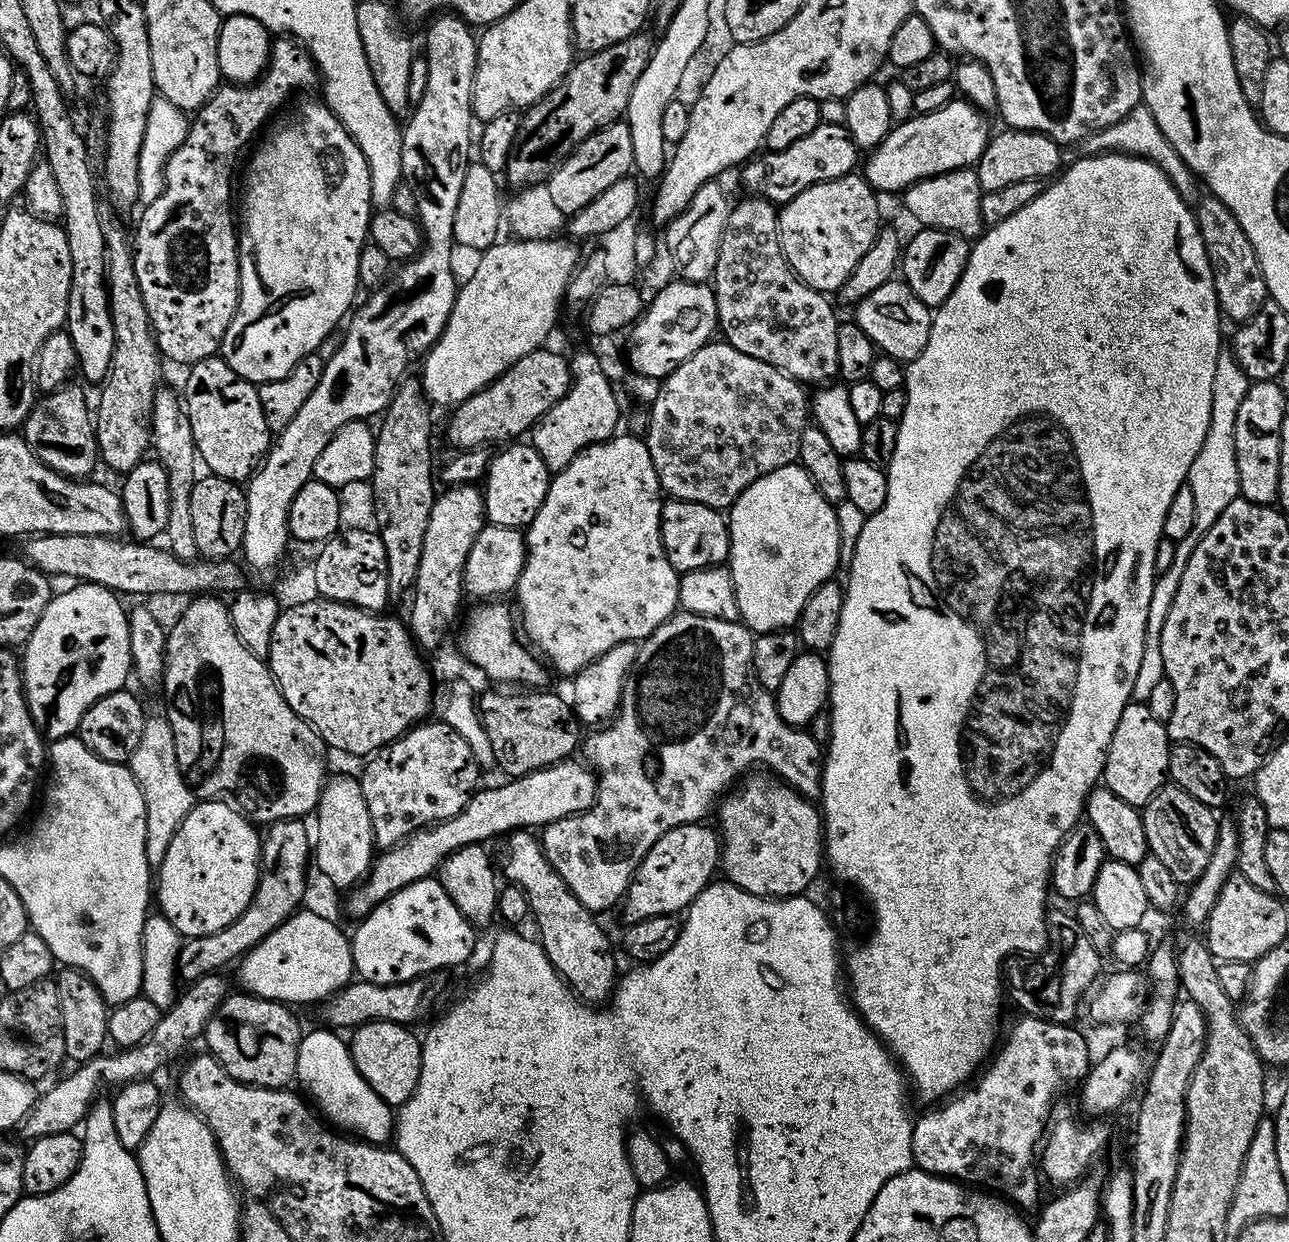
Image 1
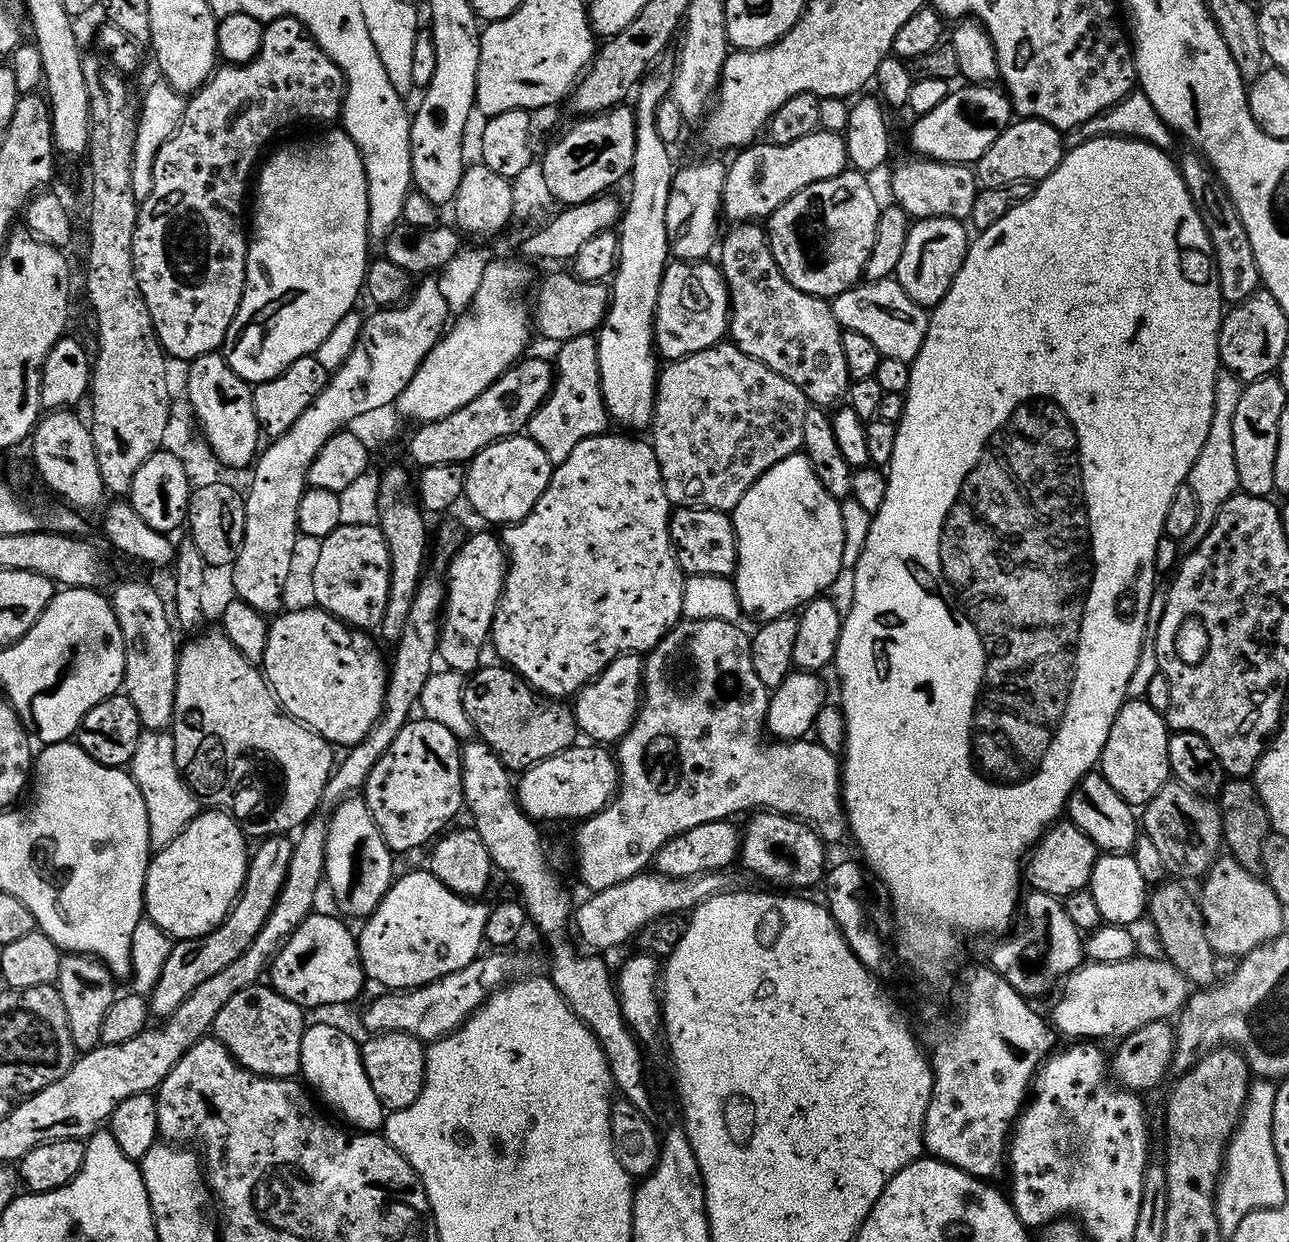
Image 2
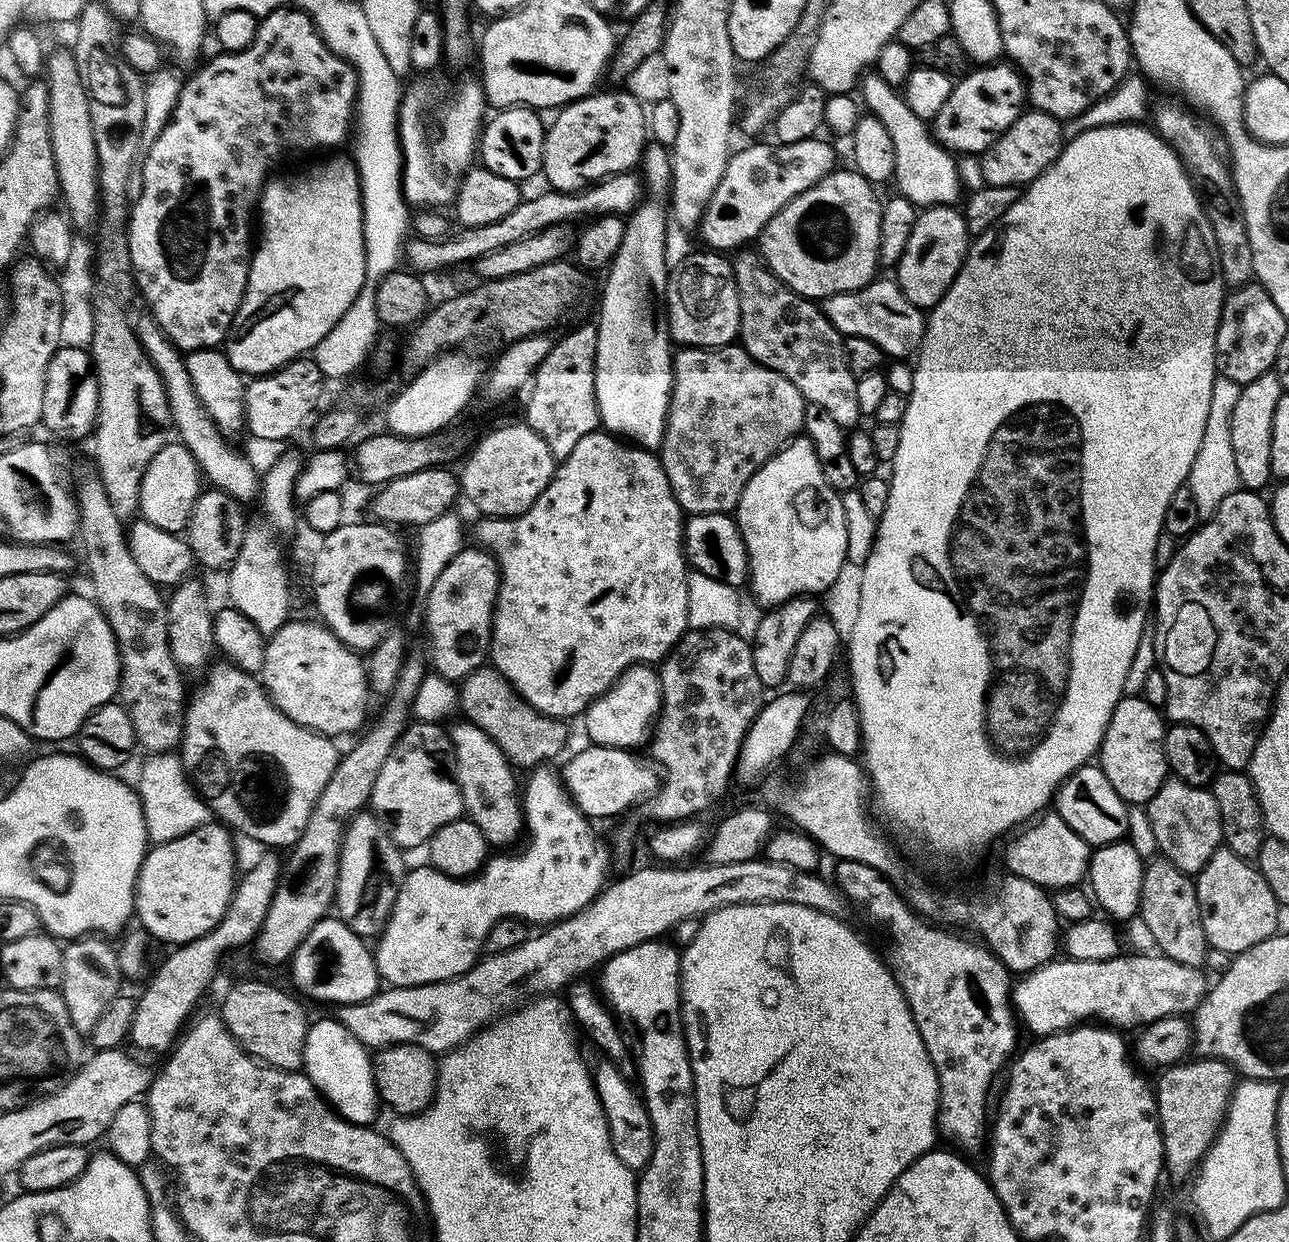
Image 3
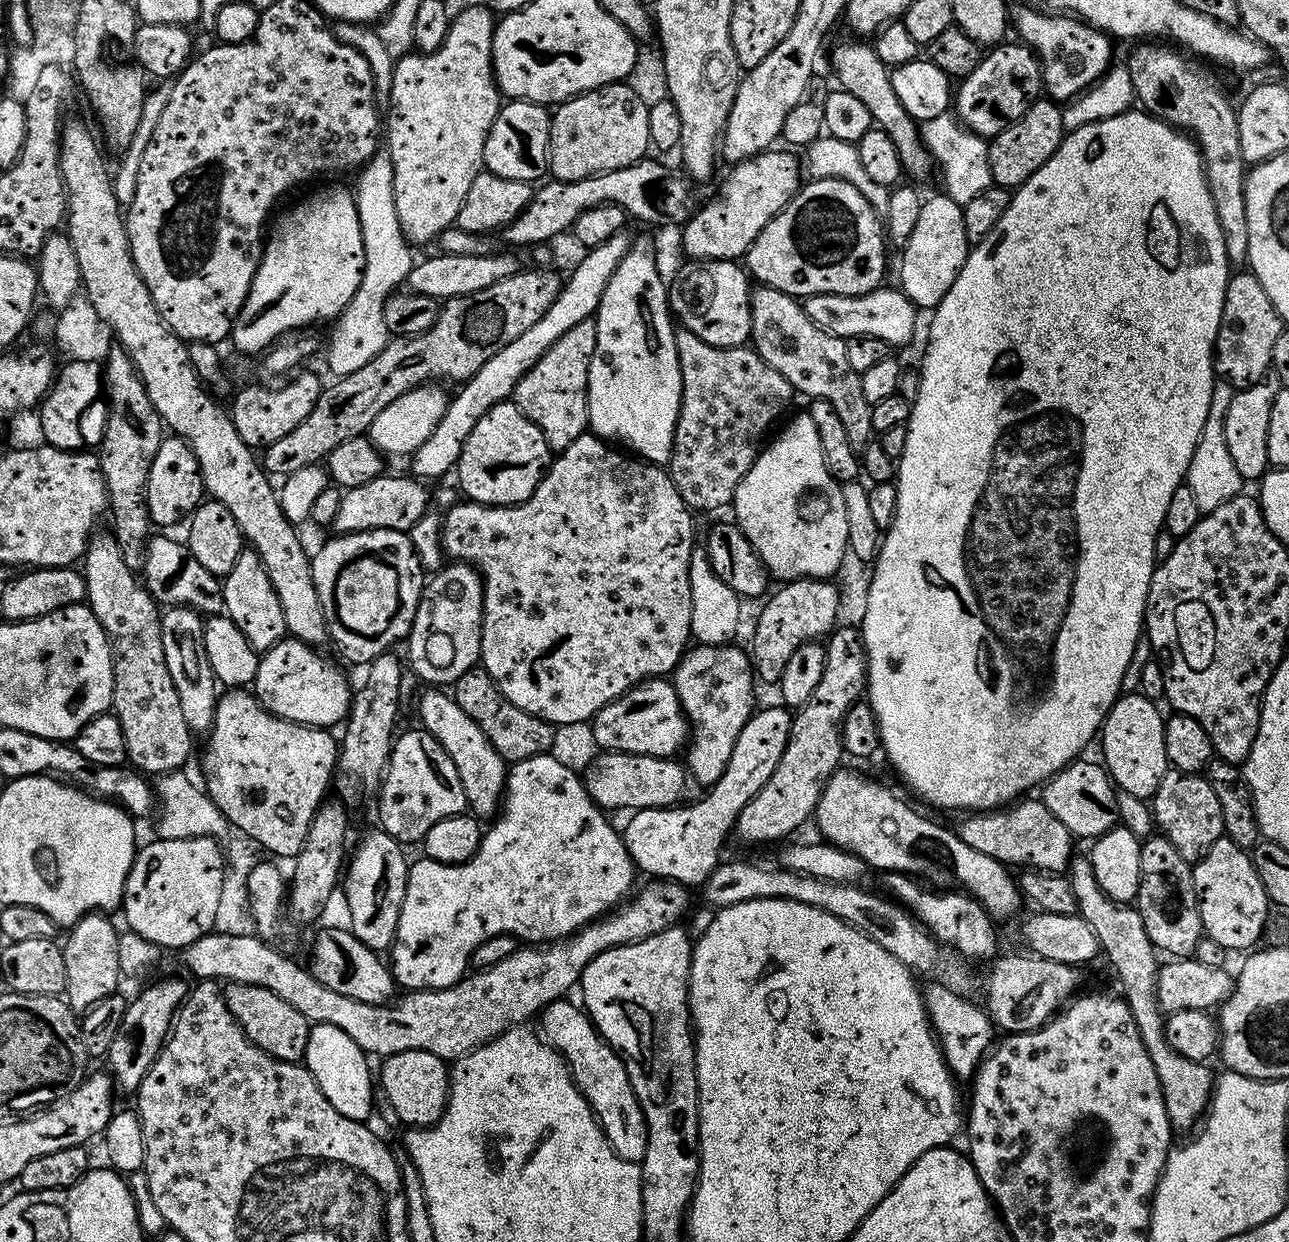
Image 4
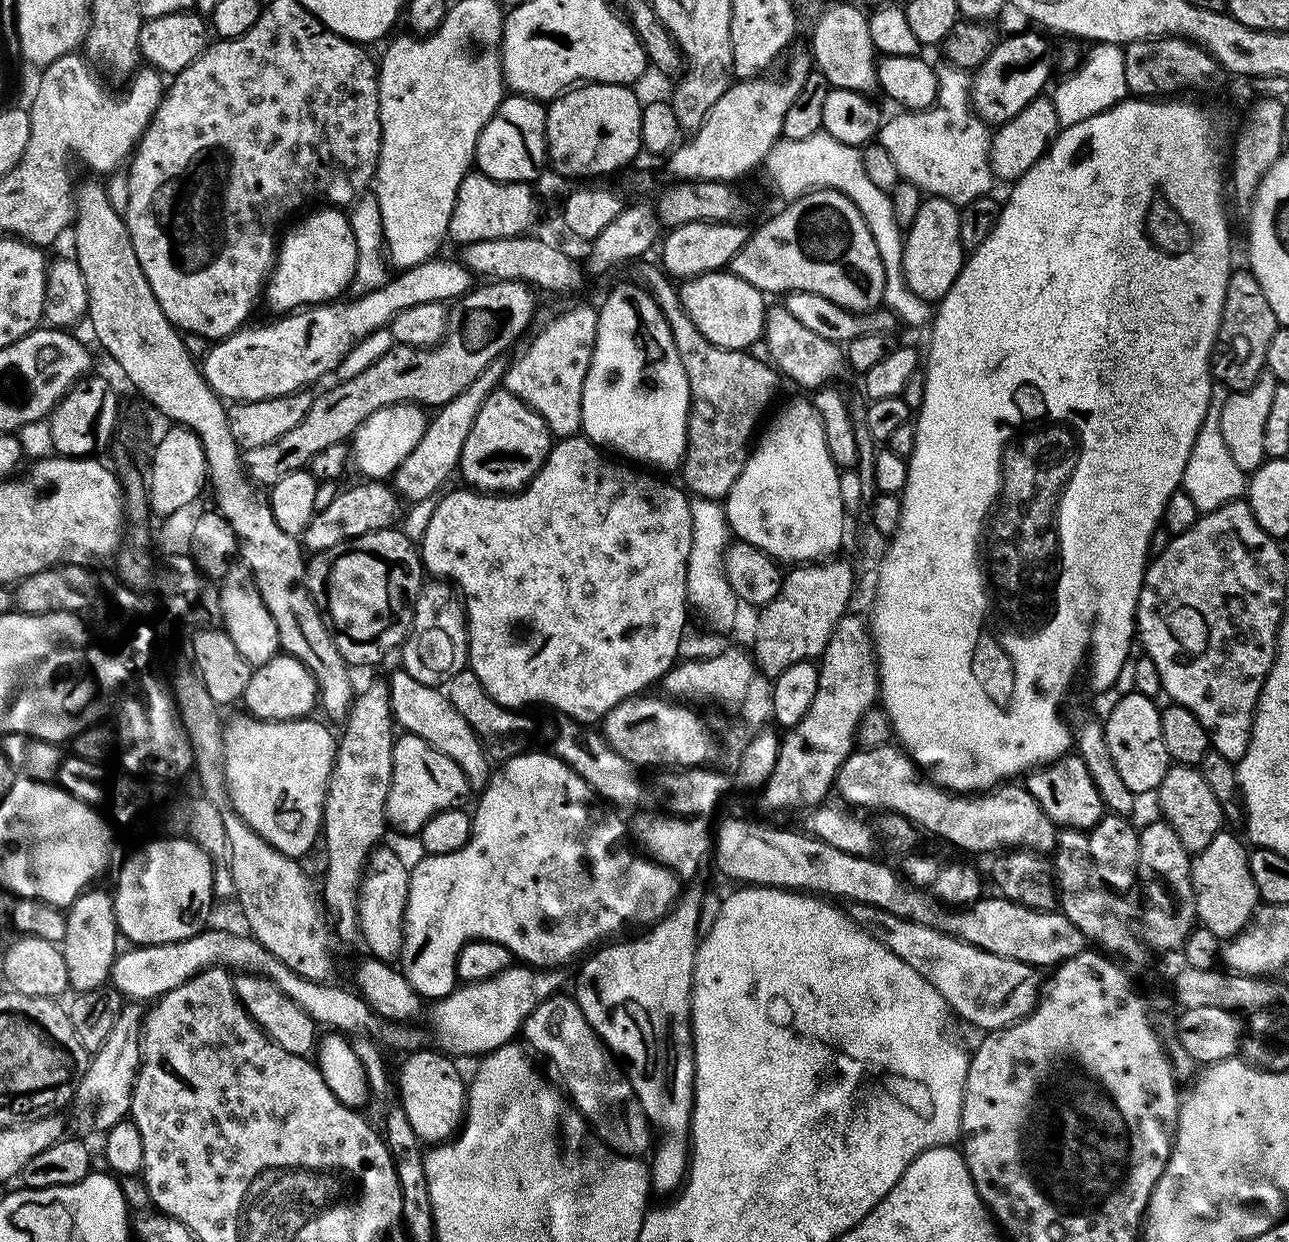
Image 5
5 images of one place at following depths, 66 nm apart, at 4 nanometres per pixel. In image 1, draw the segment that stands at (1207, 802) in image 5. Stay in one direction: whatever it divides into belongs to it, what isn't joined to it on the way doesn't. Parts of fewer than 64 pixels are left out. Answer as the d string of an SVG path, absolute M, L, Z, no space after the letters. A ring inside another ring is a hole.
M1168 782L1144 805L1142 815L1149 853L1169 868L1170 874L1174 874L1181 886L1191 886L1202 874L1202 870L1206 870L1210 854L1214 854L1220 829L1217 813L1198 802L1198 798L1190 798L1186 790Z

